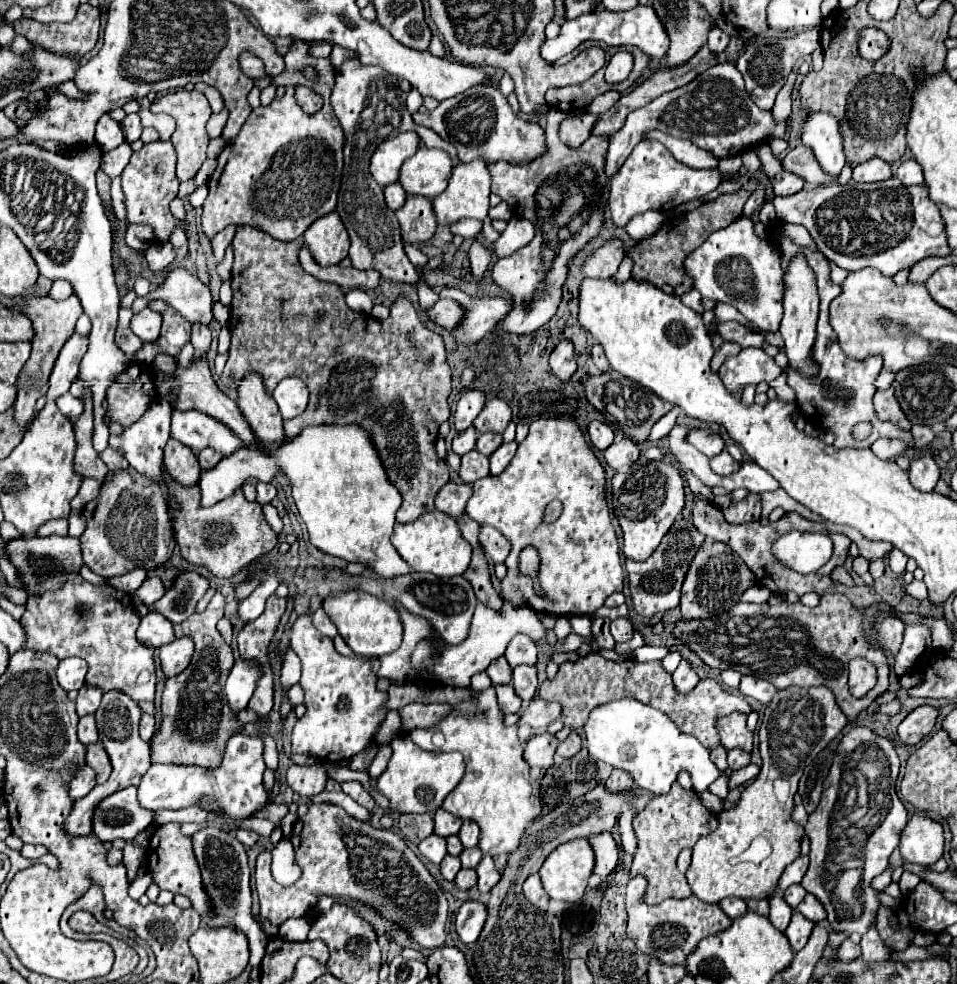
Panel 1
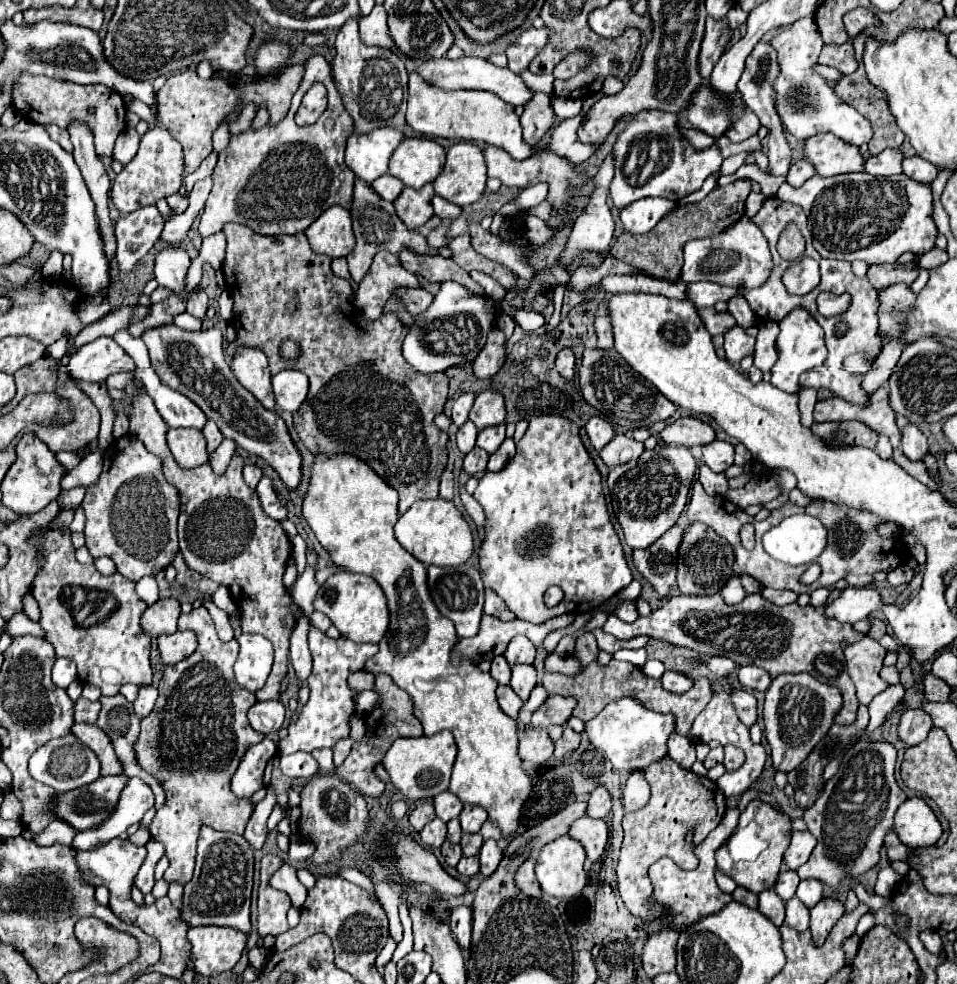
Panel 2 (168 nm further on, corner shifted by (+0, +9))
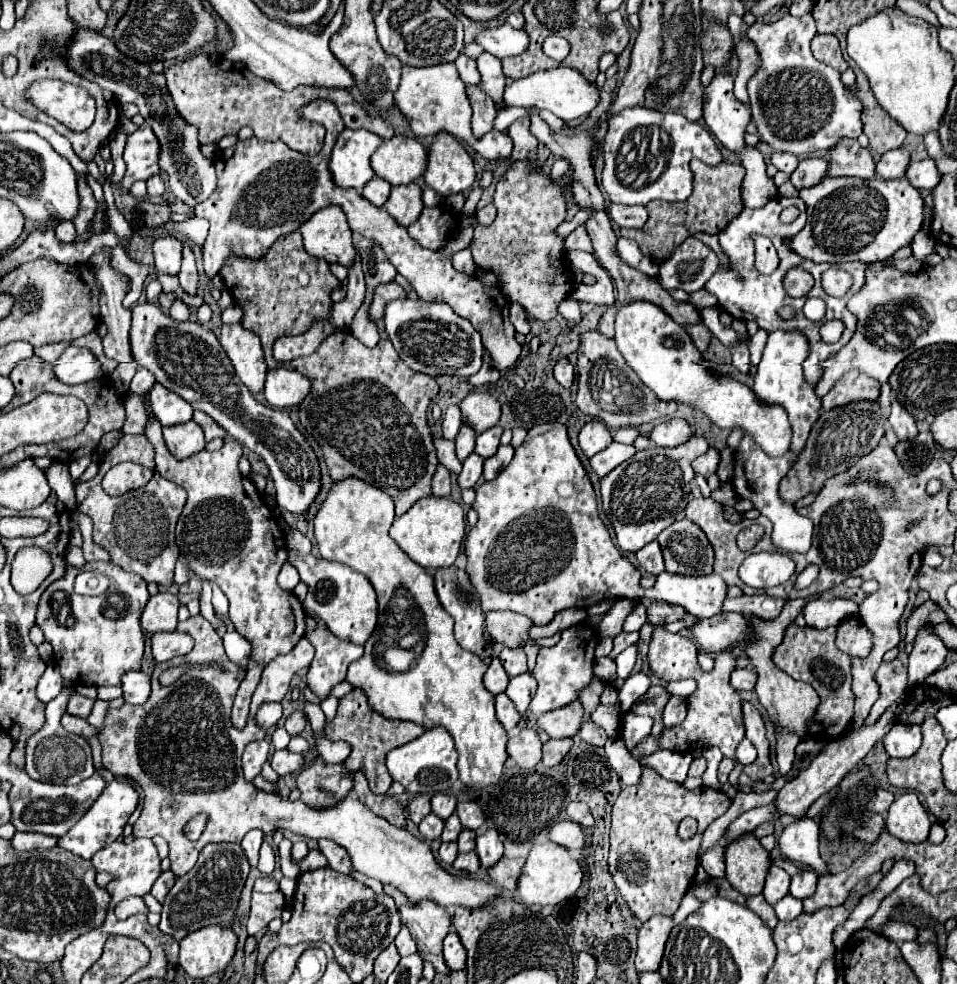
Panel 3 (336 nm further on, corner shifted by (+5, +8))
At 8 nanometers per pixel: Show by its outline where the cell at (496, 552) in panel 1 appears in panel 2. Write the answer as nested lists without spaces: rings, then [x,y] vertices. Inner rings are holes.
[[[465,487],[459,490],[459,494],[467,513],[472,521],[476,523],[476,527],[484,527],[486,525],[486,517],[480,504],[466,491]]]

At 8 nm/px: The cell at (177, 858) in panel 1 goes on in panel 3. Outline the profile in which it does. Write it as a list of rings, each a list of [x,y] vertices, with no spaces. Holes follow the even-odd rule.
[[[199,614],[191,616],[185,622],[177,624],[179,632],[193,636],[195,646],[189,654],[173,658],[169,662],[157,664],[151,674],[151,696],[141,706],[123,704],[119,710],[109,710],[105,726],[99,732],[103,746],[103,766],[113,774],[131,776],[141,784],[145,792],[143,810],[133,824],[133,836],[153,838],[155,834],[163,836],[169,842],[171,870],[177,876],[187,874],[203,846],[221,844],[221,842],[241,842],[243,836],[257,828],[265,836],[275,830],[289,830],[293,834],[305,836],[309,840],[329,838],[343,846],[357,872],[363,872],[371,878],[377,878],[383,884],[397,886],[411,902],[433,900],[439,906],[465,906],[465,908],[483,908],[493,900],[501,898],[501,888],[473,878],[461,878],[445,872],[427,842],[415,838],[409,830],[399,830],[389,826],[389,822],[367,810],[365,804],[349,792],[337,806],[313,808],[301,800],[291,802],[279,798],[273,792],[261,792],[251,782],[245,782],[241,768],[241,754],[247,742],[263,740],[265,730],[257,724],[255,714],[265,702],[281,702],[289,690],[289,682],[295,672],[307,668],[313,660],[313,646],[303,638],[287,656],[277,656],[265,668],[257,692],[253,694],[253,706],[249,722],[243,730],[235,730],[231,724],[231,706],[235,692],[245,678],[233,662],[229,662],[221,636],[215,628]],[[189,662],[193,668],[177,680],[173,686],[159,686],[159,674],[171,666]],[[203,662],[219,662],[225,670],[217,668],[195,668]],[[197,812],[209,816],[207,828],[197,842],[191,842],[183,834],[183,826]]]

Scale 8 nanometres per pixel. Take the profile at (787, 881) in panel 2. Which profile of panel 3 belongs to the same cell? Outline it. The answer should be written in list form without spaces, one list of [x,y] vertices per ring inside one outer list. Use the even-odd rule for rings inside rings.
[[[771,866],[767,880],[765,880],[765,888],[763,888],[763,896],[765,900],[773,906],[777,904],[785,894],[789,892],[789,874],[783,868]]]

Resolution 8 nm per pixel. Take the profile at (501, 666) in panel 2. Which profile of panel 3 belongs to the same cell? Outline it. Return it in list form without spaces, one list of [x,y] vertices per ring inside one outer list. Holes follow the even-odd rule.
[[[493,658],[493,660],[491,660],[491,664],[489,664],[489,668],[487,668],[485,676],[483,676],[483,682],[485,682],[485,688],[487,688],[493,696],[505,692],[507,684],[509,684],[509,676],[507,676],[507,672],[503,670],[503,664],[501,664],[499,658]]]

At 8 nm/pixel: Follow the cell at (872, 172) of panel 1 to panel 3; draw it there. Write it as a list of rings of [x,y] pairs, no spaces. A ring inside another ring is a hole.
[[[905,148],[889,150],[877,162],[877,176],[885,178],[885,180],[901,178],[901,176],[905,176],[907,166],[909,166],[909,152]]]

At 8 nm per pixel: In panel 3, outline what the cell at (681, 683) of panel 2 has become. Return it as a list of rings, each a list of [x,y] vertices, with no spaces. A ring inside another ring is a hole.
[[[651,686],[651,688],[645,692],[643,700],[641,700],[639,704],[635,704],[629,712],[631,712],[631,714],[649,714],[649,716],[653,716],[654,726],[651,734],[657,737],[661,735],[664,728],[662,711],[663,706],[667,704],[667,700],[669,700],[669,694],[665,692],[663,686]]]

